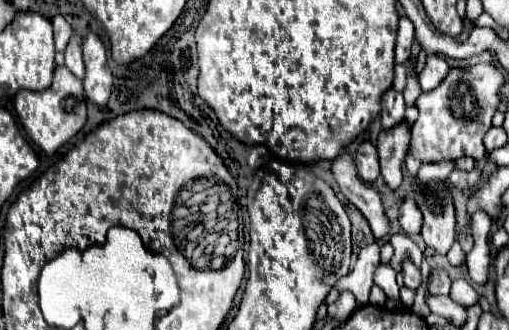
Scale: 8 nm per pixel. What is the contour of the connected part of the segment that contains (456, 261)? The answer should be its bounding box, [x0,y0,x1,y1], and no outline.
[447,240,465,266]

